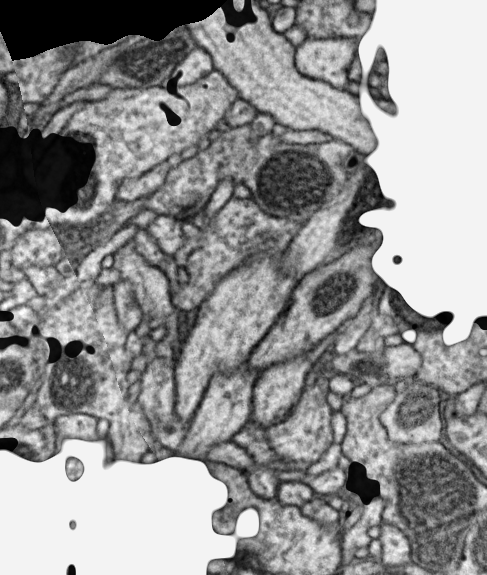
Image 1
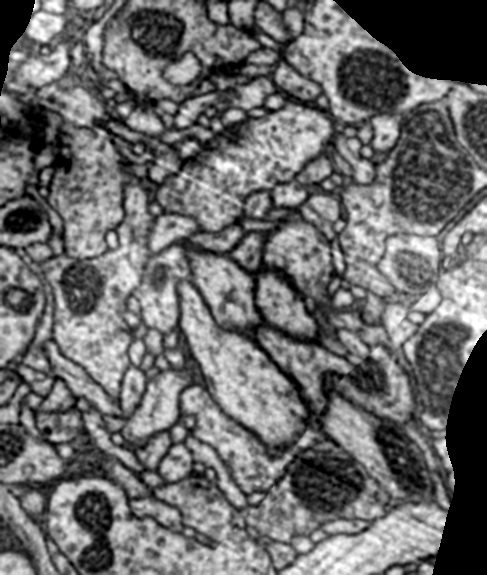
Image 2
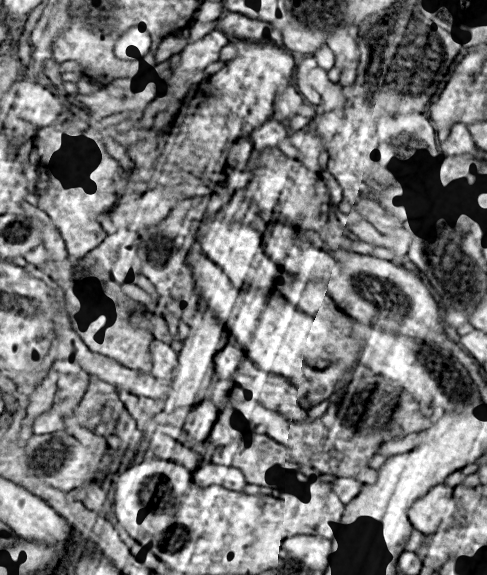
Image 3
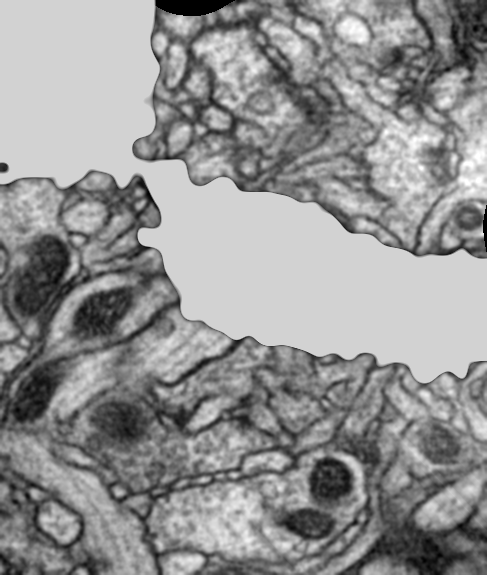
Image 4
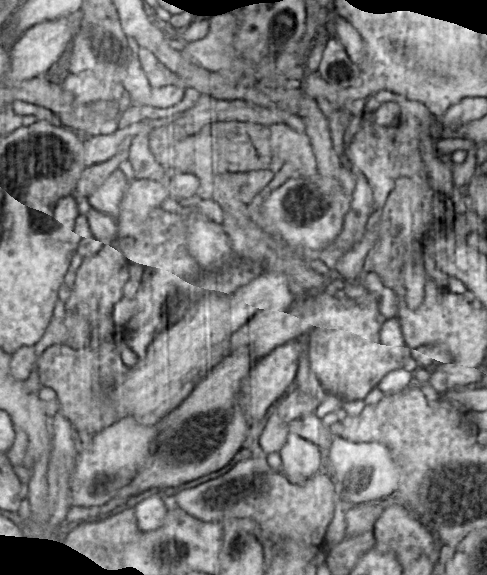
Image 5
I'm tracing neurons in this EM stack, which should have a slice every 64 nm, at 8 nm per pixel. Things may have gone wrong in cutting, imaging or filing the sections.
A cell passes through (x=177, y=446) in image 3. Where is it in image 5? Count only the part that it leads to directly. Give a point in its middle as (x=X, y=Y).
(x=91, y=178)

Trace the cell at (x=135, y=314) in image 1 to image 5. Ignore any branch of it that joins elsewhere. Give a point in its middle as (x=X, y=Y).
(x=185, y=184)

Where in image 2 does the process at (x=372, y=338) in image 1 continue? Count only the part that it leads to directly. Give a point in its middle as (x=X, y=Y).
(x=374, y=335)

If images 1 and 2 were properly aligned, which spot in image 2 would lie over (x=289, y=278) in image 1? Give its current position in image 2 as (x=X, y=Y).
(x=297, y=411)

